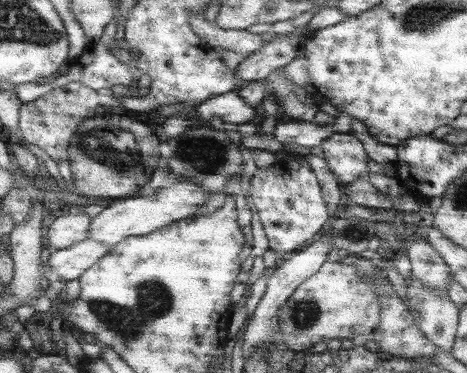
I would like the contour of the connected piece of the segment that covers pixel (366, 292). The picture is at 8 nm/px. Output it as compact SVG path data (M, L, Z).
M326 260L314 275L299 283L288 299L280 305L276 313L276 327L284 345L294 353L304 349L308 351L314 343L320 343L320 341L327 343L331 339L350 340L358 334L370 335L378 323L378 317L380 317L378 294L374 292L372 284L366 282L366 278L360 278L357 275L355 265Z

